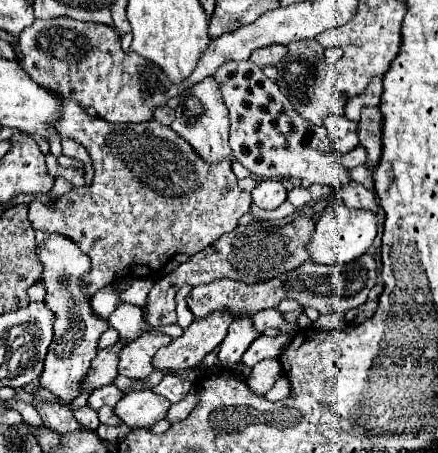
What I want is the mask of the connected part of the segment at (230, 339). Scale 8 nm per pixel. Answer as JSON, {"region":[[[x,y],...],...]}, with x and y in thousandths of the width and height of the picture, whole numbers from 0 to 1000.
{"region":[[[553,702],[553,706],[534,706],[521,724],[521,742],[511,746],[511,755],[498,764],[498,790],[507,799],[511,812],[534,817],[548,795],[553,781],[562,777],[562,768],[589,746],[589,733],[575,720],[571,702]]]}

